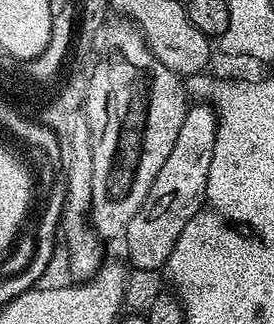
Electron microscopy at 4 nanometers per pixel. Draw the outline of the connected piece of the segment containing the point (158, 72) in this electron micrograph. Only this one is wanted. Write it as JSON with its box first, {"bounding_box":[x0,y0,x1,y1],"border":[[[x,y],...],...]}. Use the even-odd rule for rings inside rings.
{"bounding_box":[84,22,189,241],"border":[[[122,22],[116,27],[106,28],[109,35],[106,39],[107,55],[95,72],[95,80],[88,83],[88,95],[84,101],[93,141],[93,201],[89,222],[104,241],[115,239],[118,235],[119,238],[126,236],[133,213],[137,213],[145,201],[149,189],[157,181],[157,173],[161,173],[161,165],[165,165],[173,144],[177,142],[177,132],[181,130],[181,121],[185,121],[189,106],[187,95],[183,92],[184,80],[157,61],[138,27]]]}

